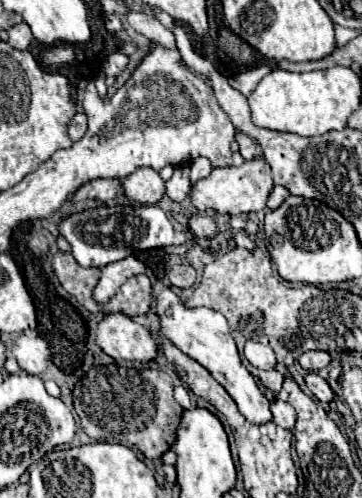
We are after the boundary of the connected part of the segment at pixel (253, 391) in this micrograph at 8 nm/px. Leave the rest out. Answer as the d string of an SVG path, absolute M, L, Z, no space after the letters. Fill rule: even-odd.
M164 288L156 296L156 314L160 320L160 334L166 340L170 340L176 348L180 348L188 358L196 360L212 374L212 378L218 384L222 384L226 388L226 392L234 398L234 402L238 404L238 410L244 414L246 420L250 420L254 424L272 420L272 414L268 408L268 398L264 398L254 376L242 364L238 348L230 336L226 318L220 312L210 310L210 308L188 308L176 292L172 292L170 288Z

